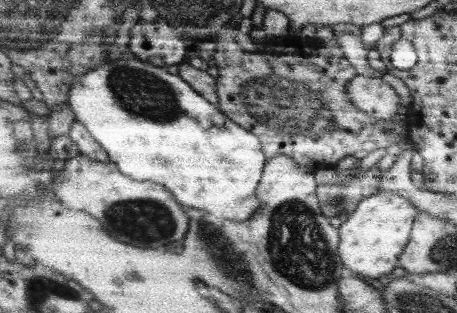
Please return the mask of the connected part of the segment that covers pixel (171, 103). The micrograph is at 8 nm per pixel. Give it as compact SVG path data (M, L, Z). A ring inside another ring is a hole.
M123 58L105 63L79 74L71 81L68 102L71 112L75 114L75 121L85 126L89 134L107 151L109 160L114 162L118 169L129 178L163 184L163 186L167 186L167 190L171 190L175 194L174 198L184 207L191 206L199 208L199 210L207 210L207 212L213 212L213 214L217 214L221 218L229 218L229 220L247 220L251 214L259 212L259 209L262 208L262 202L256 192L261 184L262 172L267 162L265 152L262 150L261 139L254 132L248 131L246 127L239 126L216 104L204 95L200 95L190 83L179 75L169 73L167 68L153 66L151 63L145 63L141 60L123 60Z

